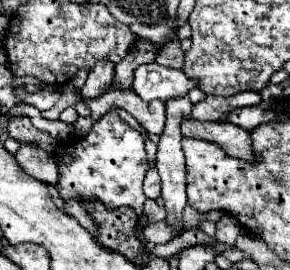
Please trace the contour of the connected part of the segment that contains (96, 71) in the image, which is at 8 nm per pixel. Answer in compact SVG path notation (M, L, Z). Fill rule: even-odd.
M99 61L91 71L89 77L85 81L85 85L81 87L81 97L83 99L97 99L101 93L105 93L109 89L109 83L113 83L113 63L107 61Z

